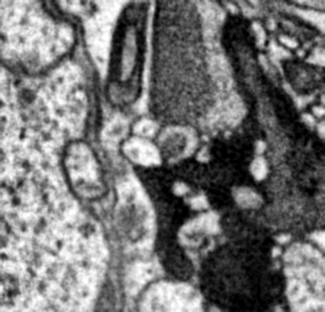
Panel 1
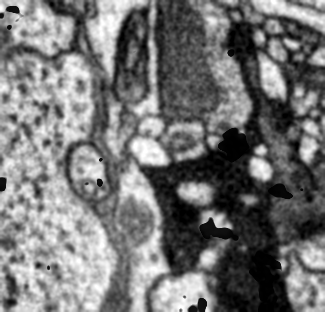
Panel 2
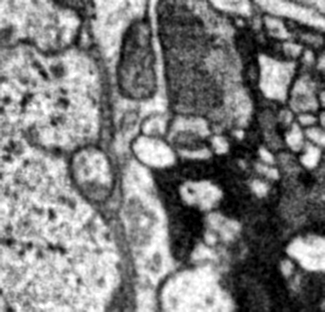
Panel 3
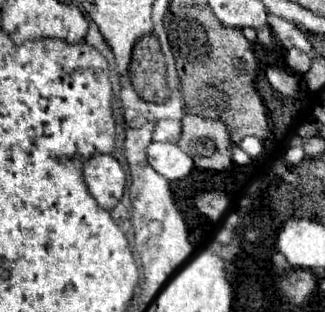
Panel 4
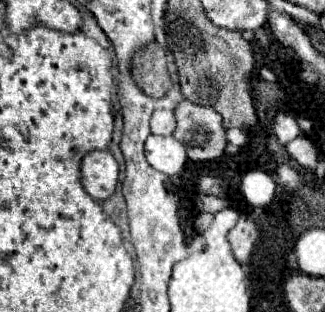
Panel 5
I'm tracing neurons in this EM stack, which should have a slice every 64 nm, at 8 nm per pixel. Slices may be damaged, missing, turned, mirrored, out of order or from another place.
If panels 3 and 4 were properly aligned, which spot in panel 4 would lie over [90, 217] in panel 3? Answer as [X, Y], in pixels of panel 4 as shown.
[98, 223]

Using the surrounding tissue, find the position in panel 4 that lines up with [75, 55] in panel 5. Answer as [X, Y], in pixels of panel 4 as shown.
[80, 59]

